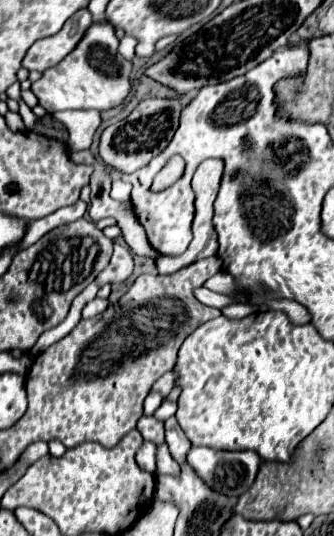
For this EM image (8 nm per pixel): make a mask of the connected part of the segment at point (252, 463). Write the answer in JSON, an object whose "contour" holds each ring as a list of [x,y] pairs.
{"contour":[[[191,447],[189,465],[219,493],[239,497],[245,493],[259,471],[261,457],[253,451],[215,451],[209,447]]]}

